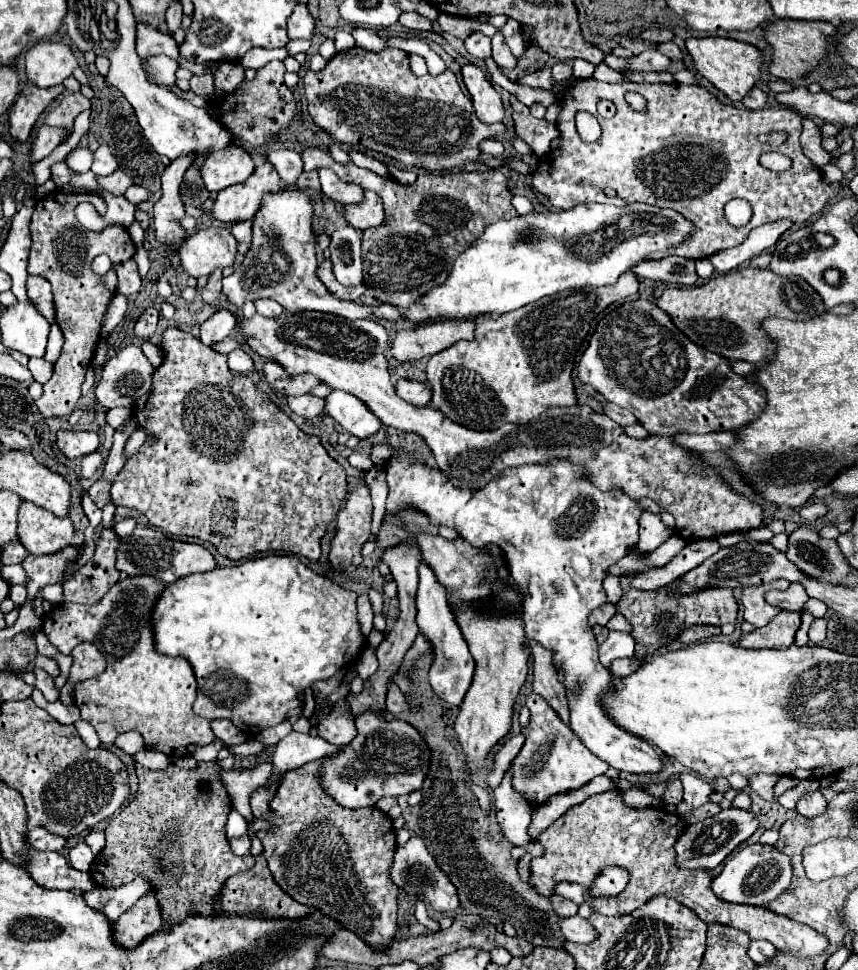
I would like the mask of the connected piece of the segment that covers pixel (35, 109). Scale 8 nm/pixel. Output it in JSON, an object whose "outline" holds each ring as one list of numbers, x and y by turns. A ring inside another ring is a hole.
{"outline":[[27,82,27,86,23,88,23,94,13,104,11,114,9,114,9,132,11,132,11,136,19,142,27,142,29,136,31,136,31,130,33,130,35,122,39,120,39,116,43,114,43,110,63,90,65,90,65,86,53,86,53,88,41,90,37,86,33,86,31,82]]}

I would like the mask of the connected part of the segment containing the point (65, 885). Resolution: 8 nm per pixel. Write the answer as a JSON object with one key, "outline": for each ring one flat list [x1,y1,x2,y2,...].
{"outline":[[33,850,33,864,25,866,29,868,33,880,37,880,41,886,47,888,59,888,59,890,81,890,89,892,99,888,89,874,75,870,65,856,59,852,37,852]]}

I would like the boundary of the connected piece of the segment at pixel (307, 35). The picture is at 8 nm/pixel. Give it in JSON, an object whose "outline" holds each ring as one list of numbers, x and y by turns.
{"outline":[[301,4,295,6,293,14,289,16,289,26,287,26,287,34,289,38,301,38,301,40,311,40,313,36,313,26,315,20,309,14,309,10]]}

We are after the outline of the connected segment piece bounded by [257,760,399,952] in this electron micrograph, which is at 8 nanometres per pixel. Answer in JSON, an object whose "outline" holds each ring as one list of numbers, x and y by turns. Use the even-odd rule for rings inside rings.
{"outline":[[323,760,309,762,295,770,289,770,277,790,277,798,273,798,271,806,275,810,275,818,271,820,277,830,275,832,259,832,259,840,263,842,265,856,269,862,269,870,275,882,297,902,315,906,323,914,329,914,343,928,357,932,371,948,385,950,385,946,393,940,397,930,397,896,399,886,391,880,391,866,395,856,395,832,391,818,379,808,363,808,363,810,347,810,333,802,329,794,321,788,319,770]]}

